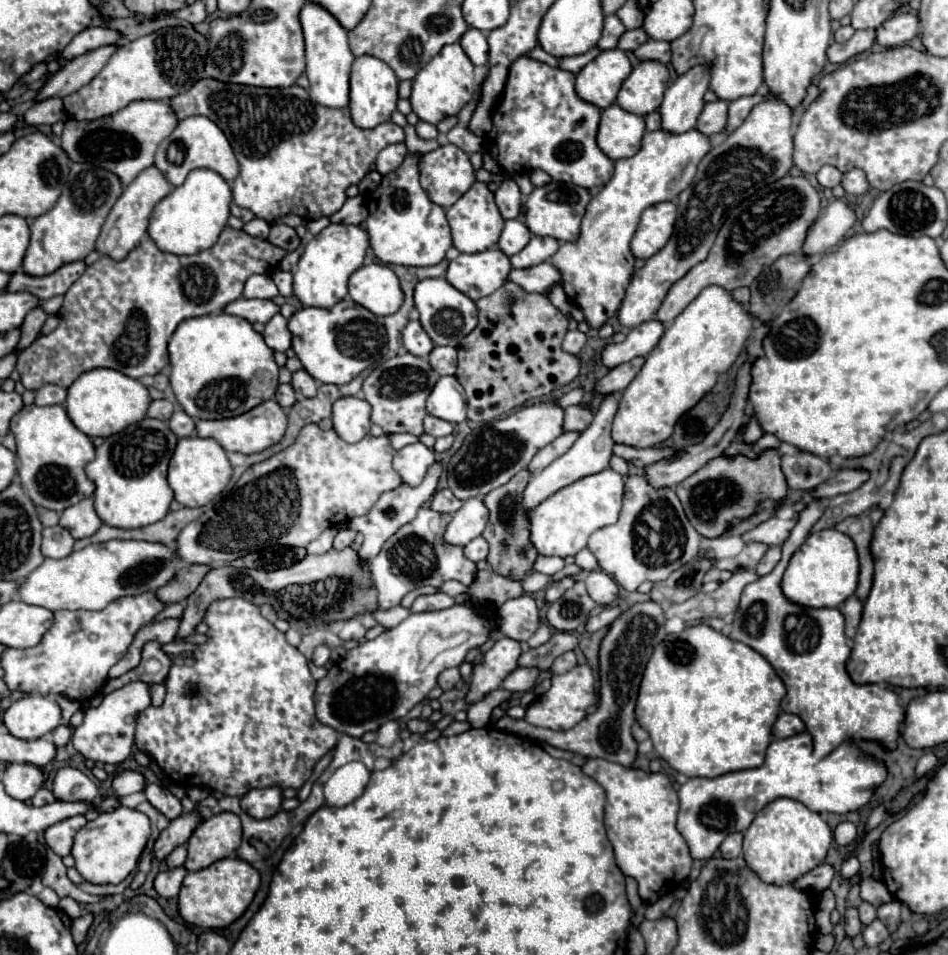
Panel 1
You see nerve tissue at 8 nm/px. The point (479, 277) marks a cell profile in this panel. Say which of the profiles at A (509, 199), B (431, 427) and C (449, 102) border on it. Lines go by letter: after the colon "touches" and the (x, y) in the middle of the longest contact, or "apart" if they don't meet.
A: apart
B: apart
C: apart

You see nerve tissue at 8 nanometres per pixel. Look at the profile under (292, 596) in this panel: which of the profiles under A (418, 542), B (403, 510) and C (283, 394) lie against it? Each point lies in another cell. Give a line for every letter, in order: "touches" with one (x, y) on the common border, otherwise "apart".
A: touches (373, 586)
B: touches (357, 557)
C: apart

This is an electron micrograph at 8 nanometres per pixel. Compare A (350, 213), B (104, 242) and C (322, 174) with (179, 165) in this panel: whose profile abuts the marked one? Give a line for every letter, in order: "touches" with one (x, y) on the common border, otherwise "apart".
A: apart
B: touches (163, 175)
C: touches (224, 136)

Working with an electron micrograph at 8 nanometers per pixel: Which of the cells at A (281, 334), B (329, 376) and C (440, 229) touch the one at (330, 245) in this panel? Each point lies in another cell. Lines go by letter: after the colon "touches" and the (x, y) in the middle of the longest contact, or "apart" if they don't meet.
A: apart
B: touches (322, 307)
C: touches (367, 233)

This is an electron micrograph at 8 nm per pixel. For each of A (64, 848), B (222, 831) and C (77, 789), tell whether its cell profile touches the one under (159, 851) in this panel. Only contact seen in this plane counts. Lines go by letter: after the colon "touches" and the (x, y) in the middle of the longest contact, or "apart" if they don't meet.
A: apart
B: touches (192, 831)
C: apart

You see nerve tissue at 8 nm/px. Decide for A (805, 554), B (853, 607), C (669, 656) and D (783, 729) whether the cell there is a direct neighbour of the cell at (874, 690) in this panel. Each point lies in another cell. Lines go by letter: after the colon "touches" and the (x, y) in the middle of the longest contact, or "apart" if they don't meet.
A: touches (784, 573)
B: touches (844, 624)
C: touches (768, 662)
D: touches (798, 716)

